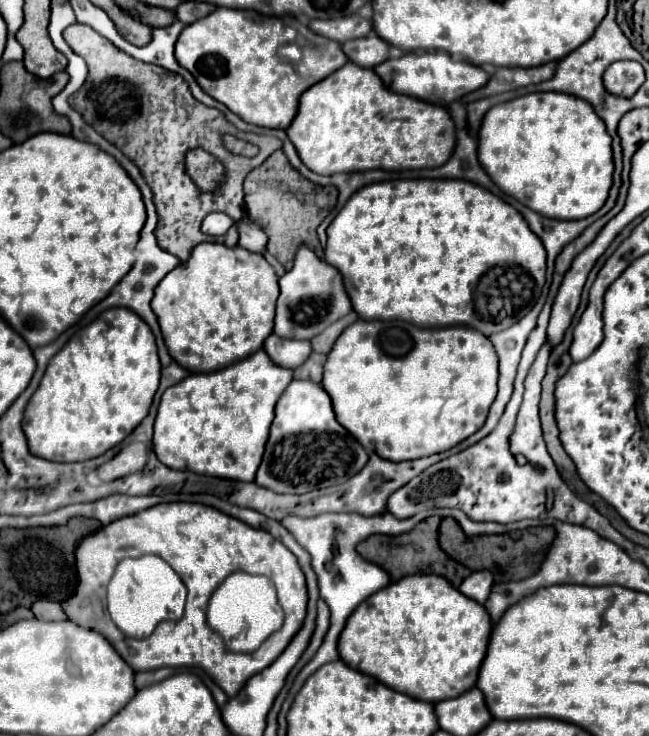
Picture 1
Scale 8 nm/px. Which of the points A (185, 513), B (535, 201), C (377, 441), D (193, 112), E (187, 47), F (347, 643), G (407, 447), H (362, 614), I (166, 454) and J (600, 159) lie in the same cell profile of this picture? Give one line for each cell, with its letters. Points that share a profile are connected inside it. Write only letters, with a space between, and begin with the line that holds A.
A
B J
C G
D
E
F H
I

